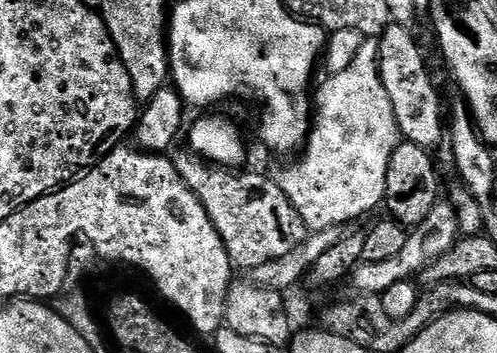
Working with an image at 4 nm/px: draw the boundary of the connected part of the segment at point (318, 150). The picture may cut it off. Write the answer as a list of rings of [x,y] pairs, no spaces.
[[[376,39],[361,42],[348,66],[326,78],[316,97],[314,93],[314,120],[308,140],[295,158],[297,161],[278,174],[286,199],[294,203],[294,211],[302,215],[302,223],[314,233],[326,231],[326,227],[348,227],[351,221],[385,204],[390,155],[402,140],[380,74],[380,42]]]

